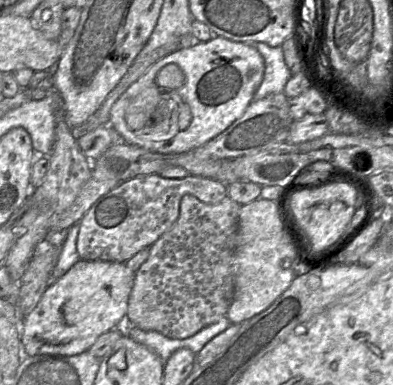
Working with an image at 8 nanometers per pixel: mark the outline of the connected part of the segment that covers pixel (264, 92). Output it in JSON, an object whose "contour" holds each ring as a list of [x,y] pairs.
{"contour":[[[243,42],[258,50],[264,59],[264,76],[262,83],[256,90],[253,101],[263,99],[271,93],[283,92],[291,77],[281,46],[271,47],[263,42]]]}

